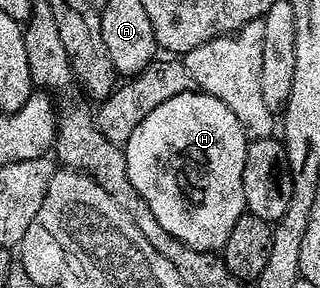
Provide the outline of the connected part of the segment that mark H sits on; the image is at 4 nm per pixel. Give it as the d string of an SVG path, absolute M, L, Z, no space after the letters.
M191 91L168 99L168 103L160 103L160 107L151 111L136 131L132 131L124 146L126 174L168 235L180 239L180 243L188 243L188 247L196 247L196 251L212 253L222 250L224 243L228 243L236 219L246 212L242 176L247 144L248 135L242 129L240 119L236 119L220 99L201 91Z

